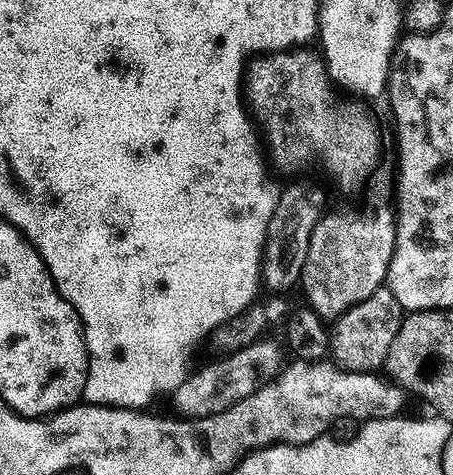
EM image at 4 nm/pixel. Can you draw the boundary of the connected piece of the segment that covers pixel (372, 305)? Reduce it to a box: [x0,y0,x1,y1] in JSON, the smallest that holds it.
[330,287,406,373]

